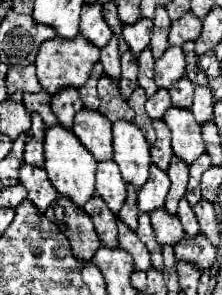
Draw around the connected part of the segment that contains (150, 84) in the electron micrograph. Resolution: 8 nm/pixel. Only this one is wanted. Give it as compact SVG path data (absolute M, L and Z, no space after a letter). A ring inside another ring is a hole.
M152 63L142 65L142 69L138 73L138 85L144 89L146 97L152 97L158 91L156 85L154 85L154 67L152 67Z

